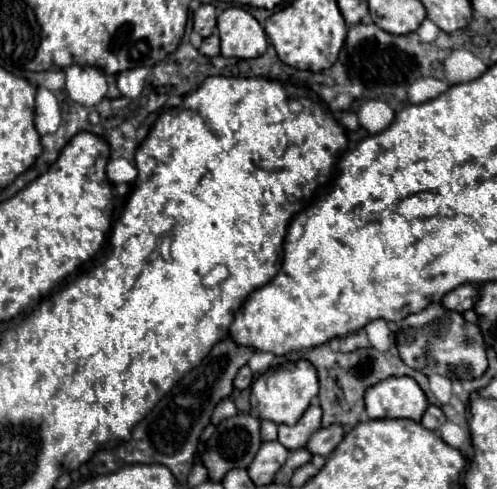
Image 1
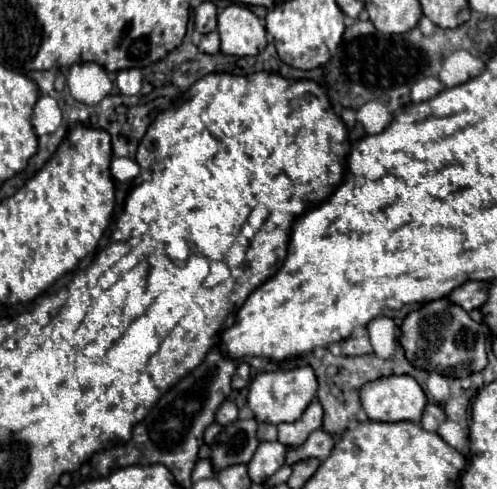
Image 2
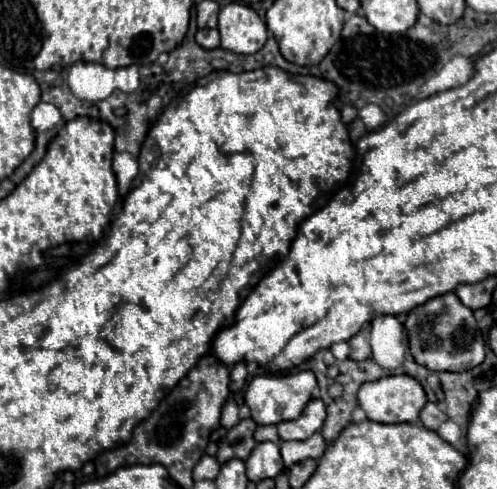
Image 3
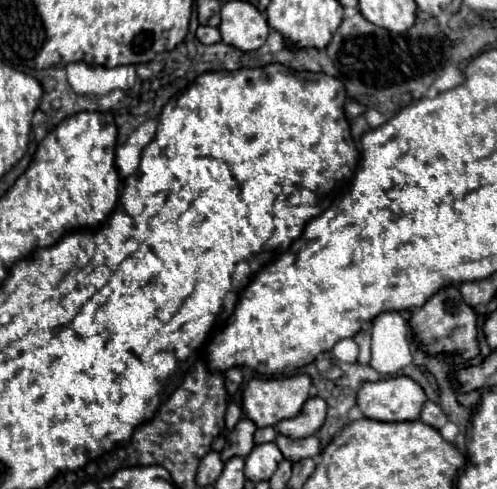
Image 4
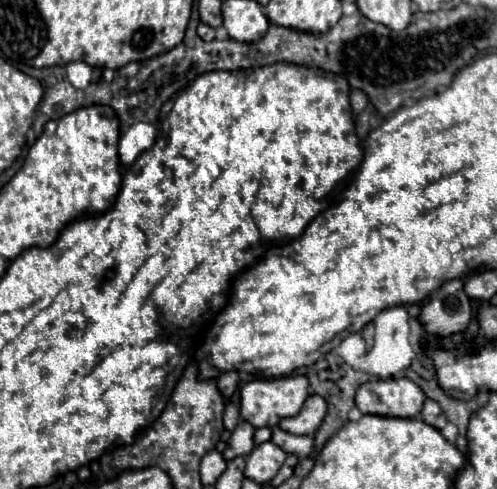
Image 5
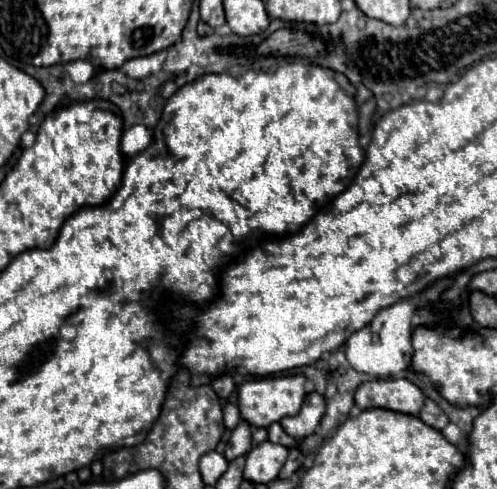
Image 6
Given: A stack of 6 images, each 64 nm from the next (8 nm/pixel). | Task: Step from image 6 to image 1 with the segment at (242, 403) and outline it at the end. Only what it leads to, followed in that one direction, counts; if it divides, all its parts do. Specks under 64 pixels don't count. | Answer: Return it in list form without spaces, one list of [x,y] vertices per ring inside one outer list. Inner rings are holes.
[[[298,360],[290,368],[272,368],[260,374],[252,384],[250,406],[262,420],[272,420],[276,424],[296,424],[304,410],[310,406],[314,396],[318,394],[318,376],[316,368],[308,360]]]

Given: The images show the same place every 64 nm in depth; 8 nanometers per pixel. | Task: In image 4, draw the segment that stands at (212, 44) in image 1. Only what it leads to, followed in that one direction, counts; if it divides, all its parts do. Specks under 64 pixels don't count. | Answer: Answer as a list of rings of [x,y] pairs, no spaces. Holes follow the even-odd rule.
[[[198,26],[196,36],[198,36],[198,40],[200,40],[202,44],[220,42],[220,32],[218,32],[218,28],[212,28],[212,26]]]

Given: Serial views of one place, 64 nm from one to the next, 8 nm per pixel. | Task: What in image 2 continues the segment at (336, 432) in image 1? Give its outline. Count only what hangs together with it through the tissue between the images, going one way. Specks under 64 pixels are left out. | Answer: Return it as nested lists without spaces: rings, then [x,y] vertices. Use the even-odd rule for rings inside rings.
[[[316,430],[308,436],[308,440],[302,446],[296,448],[288,448],[288,460],[286,464],[296,464],[300,460],[306,458],[318,458],[318,460],[326,460],[330,450],[334,446],[334,438],[330,434],[326,434],[324,430]]]

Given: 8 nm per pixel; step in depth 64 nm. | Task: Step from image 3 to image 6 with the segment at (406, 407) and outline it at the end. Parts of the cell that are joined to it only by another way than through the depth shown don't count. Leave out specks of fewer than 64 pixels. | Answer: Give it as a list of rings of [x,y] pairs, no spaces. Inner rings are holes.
[[[378,378],[360,384],[360,388],[356,390],[356,404],[360,410],[388,408],[418,416],[420,408],[424,406],[424,394],[418,386],[404,378]]]

